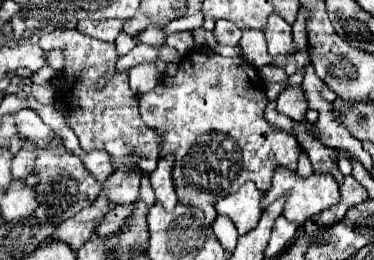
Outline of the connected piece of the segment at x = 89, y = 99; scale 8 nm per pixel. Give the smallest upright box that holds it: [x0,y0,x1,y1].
[39,29,159,171]

